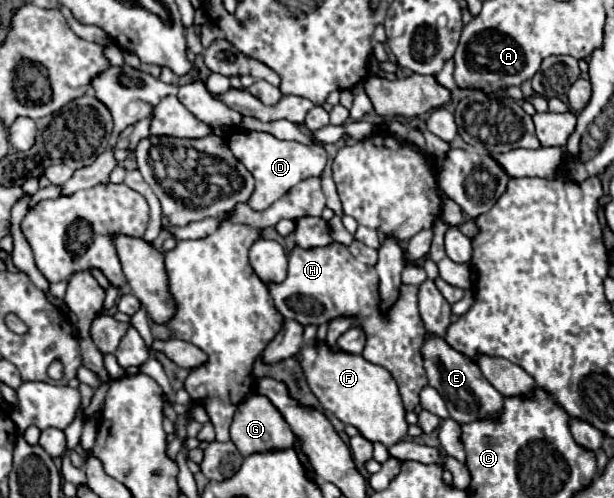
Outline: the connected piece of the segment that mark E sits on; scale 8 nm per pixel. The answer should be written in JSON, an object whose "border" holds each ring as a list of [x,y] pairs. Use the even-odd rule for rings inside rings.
{"border":[[[426,334],[424,344],[420,346],[420,352],[424,358],[428,384],[440,392],[450,416],[456,422],[464,424],[464,422],[472,422],[486,416],[496,416],[502,410],[502,394],[484,378],[478,364],[466,358],[462,352],[454,350],[442,336]]]}

